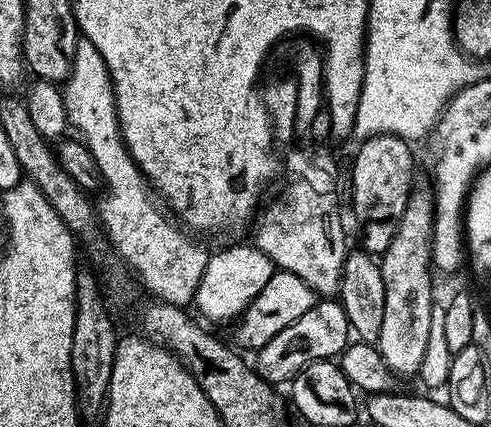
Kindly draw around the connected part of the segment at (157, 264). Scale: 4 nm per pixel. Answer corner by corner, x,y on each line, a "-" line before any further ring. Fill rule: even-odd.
80,37
73,54
73,68
61,89
70,129
83,133
81,141
91,152
102,174
104,194
95,207
108,245
116,257
133,274
135,272
152,297
171,306
185,308
192,305
208,266
210,251
189,238
191,236
155,204
150,183
124,144
108,66
88,38

